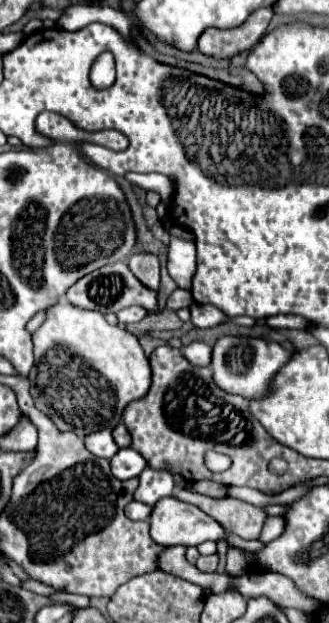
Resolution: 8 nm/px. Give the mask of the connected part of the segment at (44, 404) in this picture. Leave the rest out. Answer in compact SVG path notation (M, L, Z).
M58 303L48 309L48 317L44 325L32 335L32 341L34 367L28 375L30 395L34 405L44 415L48 415L60 431L72 431L78 437L86 437L88 433L100 429L114 429L122 421L126 405L144 397L150 389L152 371L138 339L130 331L118 325L110 325L102 313L86 311L70 303Z

